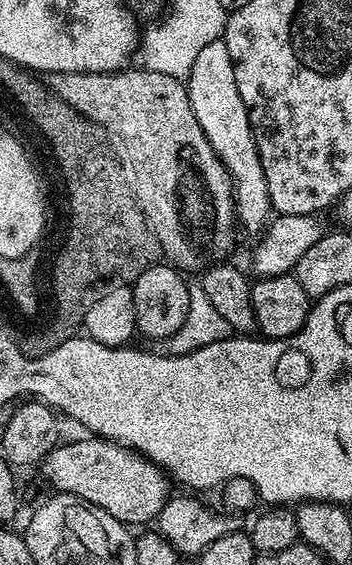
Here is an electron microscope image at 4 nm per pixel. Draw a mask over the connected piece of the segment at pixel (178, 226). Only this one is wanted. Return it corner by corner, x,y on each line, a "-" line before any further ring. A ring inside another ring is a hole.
126,68
111,74
49,72
44,75
43,81
55,96
59,96
59,100
71,104
80,114
103,128
117,157
121,159
121,167
149,227
157,237
162,255
182,272
204,272
210,266
224,263
228,259
225,257
232,252
233,241
237,238
233,180
229,177
229,169
225,167
225,163
211,148
203,128
199,128
199,120
195,120
188,85
182,79
167,76
163,72
133,69

